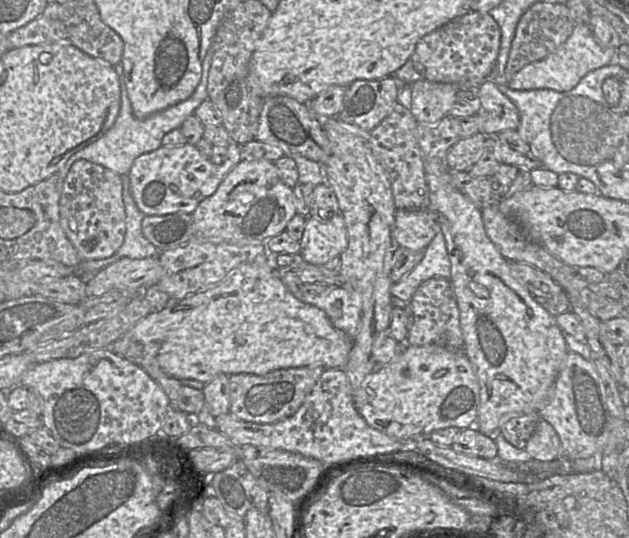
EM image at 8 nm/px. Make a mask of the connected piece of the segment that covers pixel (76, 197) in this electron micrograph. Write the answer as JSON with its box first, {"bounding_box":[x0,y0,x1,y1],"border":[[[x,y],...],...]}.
{"bounding_box":[59,161,126,260],"border":[[[77,161],[64,179],[59,217],[62,230],[82,260],[112,256],[122,246],[126,232],[122,176],[96,163]]]}

